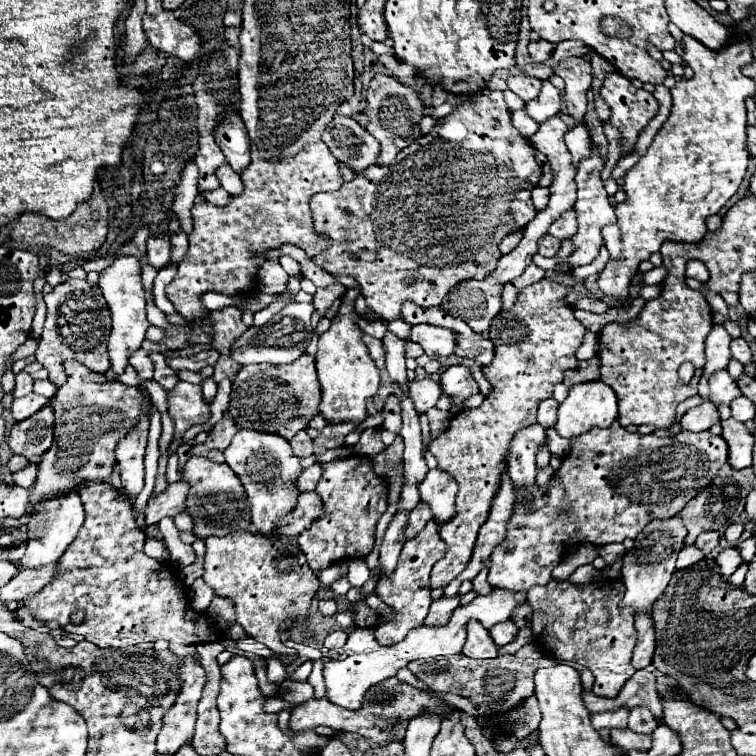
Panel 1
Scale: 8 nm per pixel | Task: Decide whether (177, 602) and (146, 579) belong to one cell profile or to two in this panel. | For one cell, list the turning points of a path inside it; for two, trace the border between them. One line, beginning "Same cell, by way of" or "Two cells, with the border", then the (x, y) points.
Same cell, by way of (175, 598), (138, 599)

